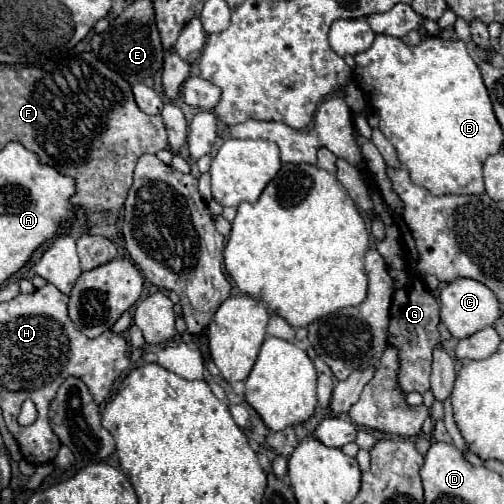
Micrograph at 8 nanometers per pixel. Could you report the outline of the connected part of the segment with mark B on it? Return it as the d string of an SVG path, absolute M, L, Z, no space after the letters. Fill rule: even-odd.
M377 36L369 50L355 56L355 62L353 78L357 72L357 86L379 114L379 130L395 146L399 162L409 170L411 180L437 196L483 194L483 162L487 156L499 152L503 130L495 120L479 66L469 56L465 42L427 38L417 46L405 46L399 38Z

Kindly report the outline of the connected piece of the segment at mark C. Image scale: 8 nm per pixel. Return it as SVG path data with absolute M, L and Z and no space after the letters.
M459 278L447 284L439 292L439 304L441 304L441 322L447 326L451 336L457 340L471 336L485 326L495 324L495 320L499 318L499 302L495 294L485 284L473 278Z

